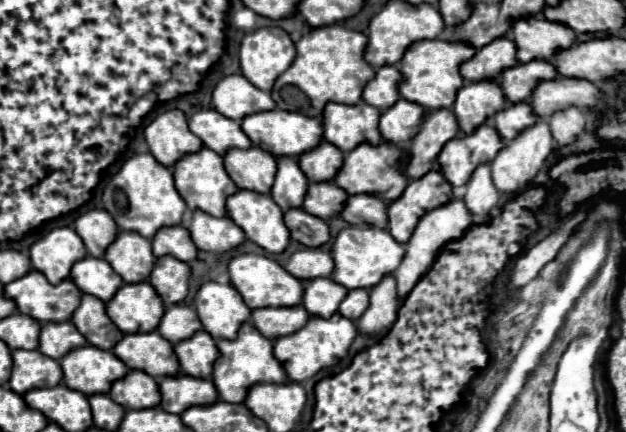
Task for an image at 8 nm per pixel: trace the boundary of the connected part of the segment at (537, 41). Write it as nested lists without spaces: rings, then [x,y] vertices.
[[[541,16],[521,18],[511,28],[513,42],[517,44],[519,62],[553,60],[555,52],[571,48],[577,34],[559,22],[549,22]]]

